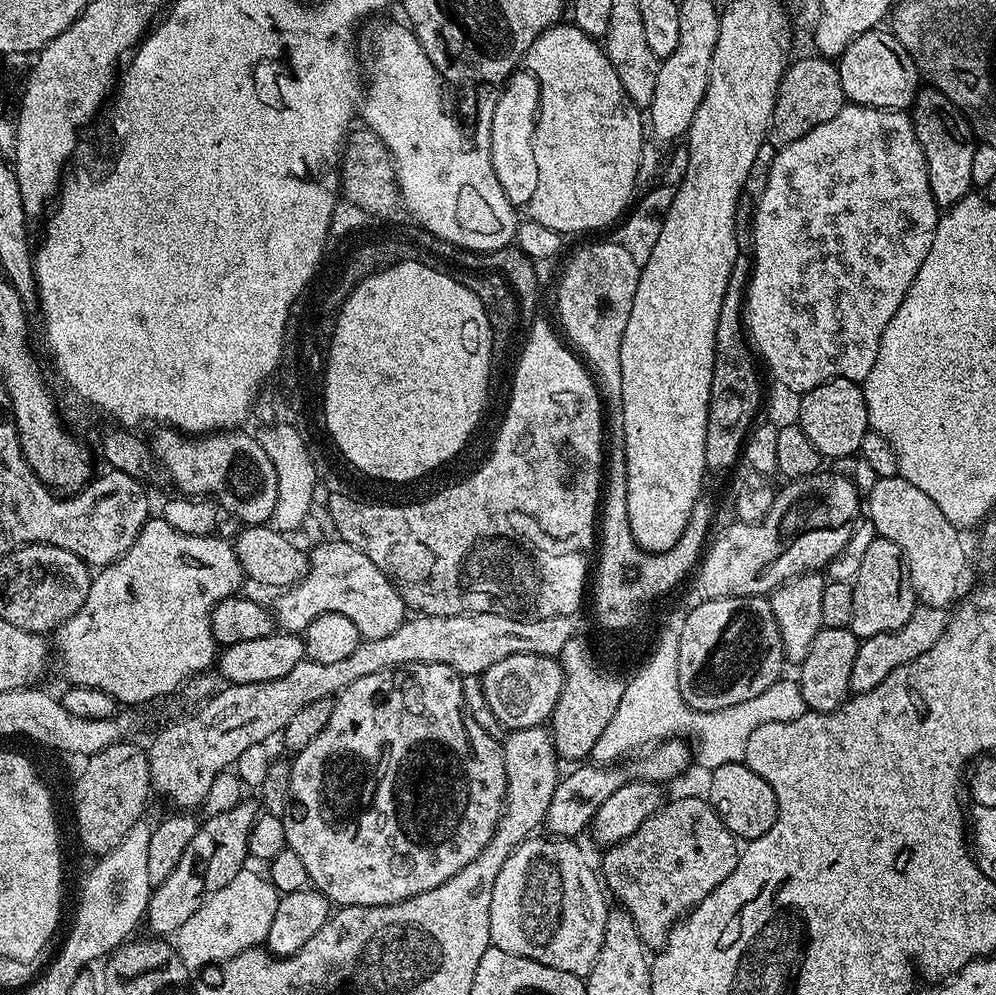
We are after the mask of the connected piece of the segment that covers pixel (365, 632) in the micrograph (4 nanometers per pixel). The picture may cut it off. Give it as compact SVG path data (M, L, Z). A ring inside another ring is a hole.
M339 538L331 539L311 549L308 573L297 584L277 595L280 597L274 607L275 623L285 633L300 634L322 614L346 614L346 618L358 626L365 640L394 634L406 619L406 605L396 585L386 573L378 570L378 566L374 566L374 562L370 562L370 558L366 558L366 554L362 554L362 550Z

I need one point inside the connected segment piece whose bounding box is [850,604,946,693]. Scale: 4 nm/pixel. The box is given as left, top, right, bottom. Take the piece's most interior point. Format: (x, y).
(878, 657)

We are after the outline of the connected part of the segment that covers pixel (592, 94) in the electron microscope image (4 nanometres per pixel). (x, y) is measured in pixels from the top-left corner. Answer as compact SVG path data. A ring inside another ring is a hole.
M557 22L546 29L528 47L522 64L541 80L544 88L544 116L540 116L540 132L536 132L540 192L536 192L530 219L561 234L592 232L607 224L615 225L625 215L624 207L633 203L632 192L637 191L640 152L646 147L646 120L641 109L622 90L622 82L618 82L618 74L614 74L603 47L571 22Z

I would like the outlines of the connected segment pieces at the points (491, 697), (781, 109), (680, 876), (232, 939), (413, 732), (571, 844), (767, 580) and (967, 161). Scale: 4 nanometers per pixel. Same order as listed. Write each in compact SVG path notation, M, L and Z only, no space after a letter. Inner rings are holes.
M510 654L502 662L494 662L490 670L480 677L486 706L494 710L501 729L538 728L547 725L552 718L554 706L558 706L558 694L562 694L564 671L555 656L538 654Z
M819 54L801 56L804 56L801 60L793 59L784 69L784 77L778 86L778 98L774 102L767 139L767 143L773 144L776 150L790 146L790 142L798 142L798 138L802 138L802 134L810 134L814 126L830 122L830 118L834 118L834 114L838 114L846 103L839 67Z
M684 796L681 800L669 799L664 807L646 818L646 822L642 822L642 826L638 826L630 838L605 847L604 861L598 864L598 868L611 899L626 909L630 918L634 918L634 926L638 926L638 934L645 949L659 950L668 941L668 934L674 925L679 924L692 909L700 905L719 884L726 882L730 874L734 874L734 866L741 851L736 836L722 822L722 818L718 818L707 799Z
M251 870L234 874L233 880L226 882L222 890L194 910L192 917L179 928L174 936L174 947L189 970L201 970L211 964L223 965L224 960L251 953L257 946L263 945L274 923L274 910L278 910L281 893L276 891L267 875Z
M404 664L400 668L358 678L358 682L350 682L350 686L346 686L335 697L334 714L330 714L326 730L322 730L322 734L318 734L318 738L314 738L314 742L310 742L306 750L295 753L291 765L292 799L283 817L286 846L294 850L294 854L298 854L298 859L305 864L311 887L340 908L397 904L426 890L434 890L434 886L442 886L442 882L454 878L454 874L458 874L462 866L470 866L470 862L478 858L480 851L490 842L500 815L504 813L504 795L508 785L504 749L497 737L486 734L486 730L482 730L478 722L468 719L464 711L462 677L450 666Z
M533 835L520 843L514 854L506 858L506 866L498 870L494 895L490 898L490 938L495 947L510 954L518 954L522 958L542 962L542 966L554 966L554 970L566 970L575 976L587 978L598 958L598 950L602 950L610 904L597 869L588 865L575 839L540 835Z
M821 470L783 486L766 518L756 524L732 522L707 545L698 565L705 597L721 600L727 596L768 596L793 576L824 570L820 568L851 542L852 527L862 516L862 492L850 477Z
M931 86L921 87L917 92L910 115L914 130L918 134L918 142L922 146L922 154L926 158L926 170L930 178L930 190L934 194L934 202L941 210L953 208L974 188L970 169L978 140L973 133L972 125L956 109L954 102L946 98L946 94Z

